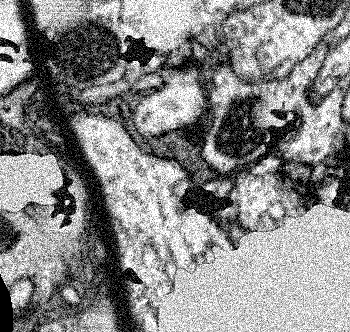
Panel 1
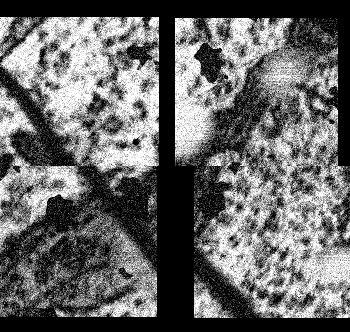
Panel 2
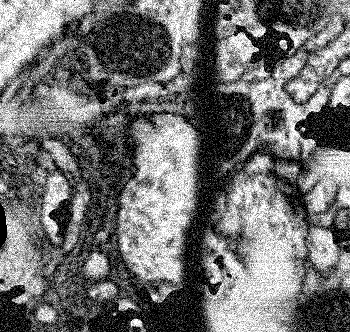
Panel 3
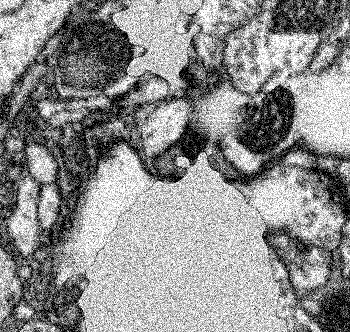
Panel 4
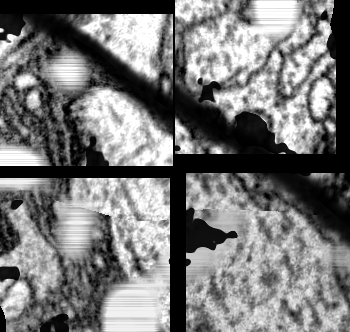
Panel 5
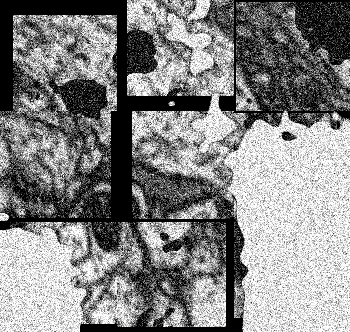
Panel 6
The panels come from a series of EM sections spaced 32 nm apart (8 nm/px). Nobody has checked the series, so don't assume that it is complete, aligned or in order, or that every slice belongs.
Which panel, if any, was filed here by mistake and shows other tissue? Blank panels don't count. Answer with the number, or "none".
2

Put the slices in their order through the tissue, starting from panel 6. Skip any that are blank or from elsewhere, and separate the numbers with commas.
6, 5, 1, 3, 4

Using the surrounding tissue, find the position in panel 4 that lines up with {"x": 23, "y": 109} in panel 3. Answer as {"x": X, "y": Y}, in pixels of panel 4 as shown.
{"x": 11, "y": 117}

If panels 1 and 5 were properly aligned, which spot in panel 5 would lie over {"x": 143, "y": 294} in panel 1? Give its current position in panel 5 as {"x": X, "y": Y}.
{"x": 213, "y": 291}

